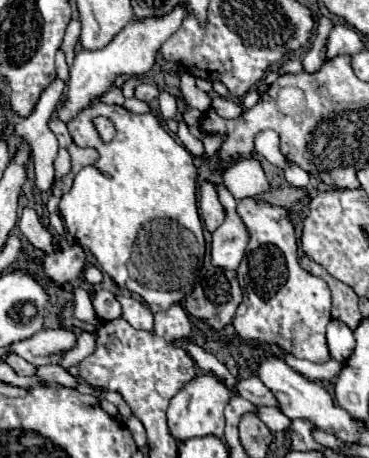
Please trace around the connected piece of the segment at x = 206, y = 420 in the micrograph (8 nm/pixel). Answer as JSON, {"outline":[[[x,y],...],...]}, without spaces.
{"outline":[[[214,374],[196,376],[186,388],[182,388],[172,400],[166,410],[168,430],[176,440],[190,440],[196,436],[224,436],[224,406],[228,404],[232,392],[224,386],[224,382]]]}

